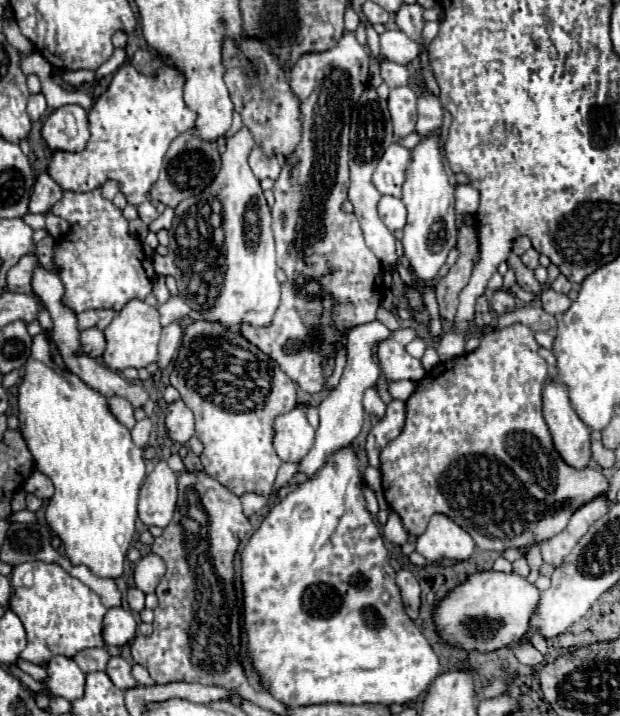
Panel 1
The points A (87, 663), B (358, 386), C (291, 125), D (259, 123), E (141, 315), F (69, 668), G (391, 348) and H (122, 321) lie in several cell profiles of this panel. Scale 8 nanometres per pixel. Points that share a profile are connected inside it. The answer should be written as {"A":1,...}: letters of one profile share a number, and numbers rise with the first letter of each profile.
{"A":1,"B":2,"C":3,"D":3,"E":4,"F":5,"G":6,"H":4}

